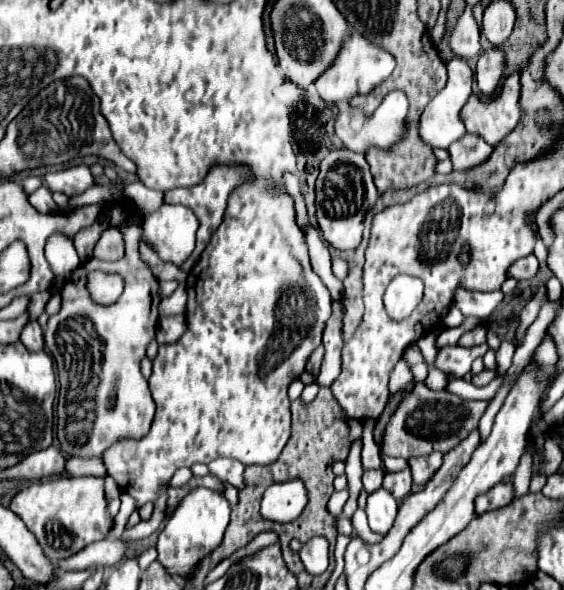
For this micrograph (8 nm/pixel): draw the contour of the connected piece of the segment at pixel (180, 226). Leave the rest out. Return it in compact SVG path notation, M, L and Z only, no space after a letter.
M161 205L143 221L143 241L169 263L181 265L195 249L199 221L189 207Z

